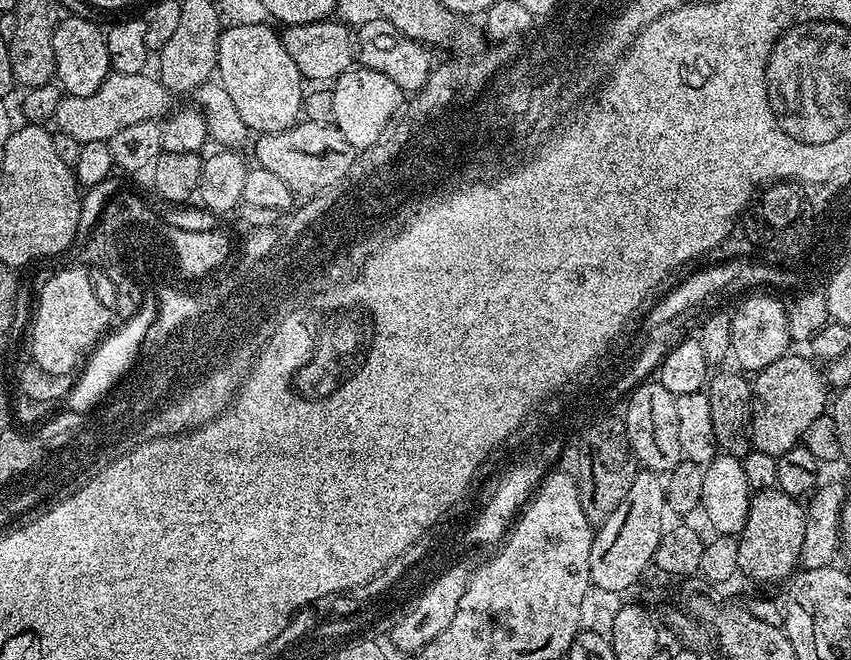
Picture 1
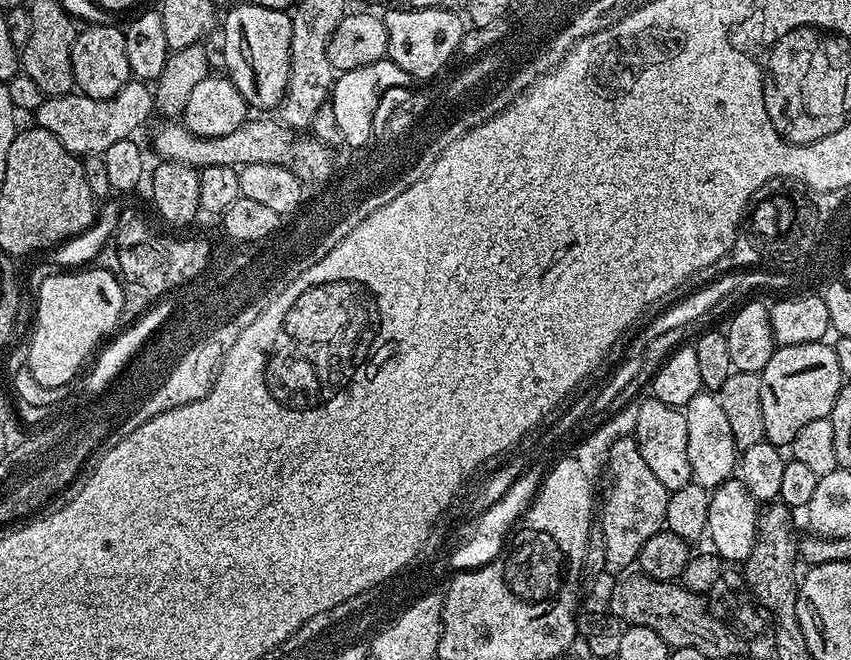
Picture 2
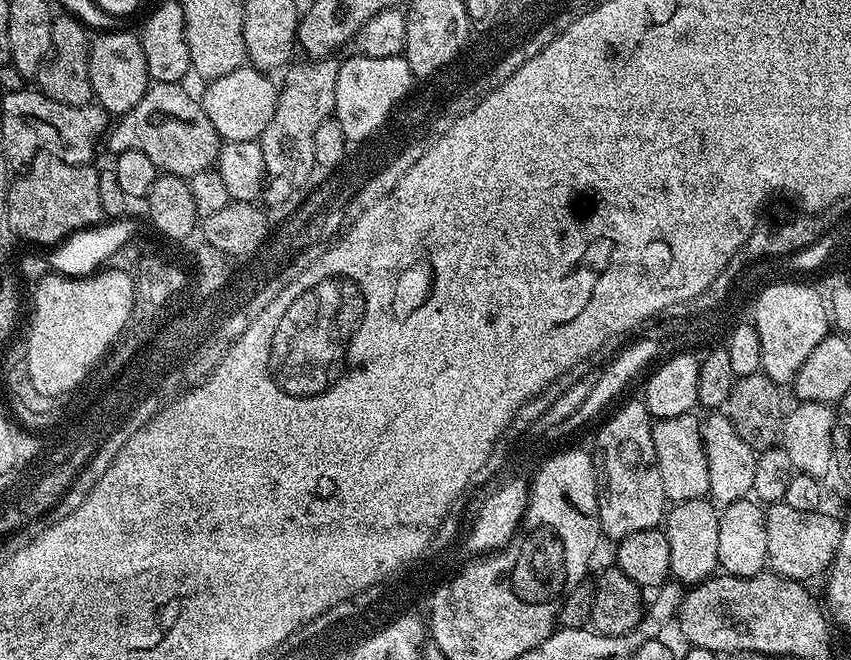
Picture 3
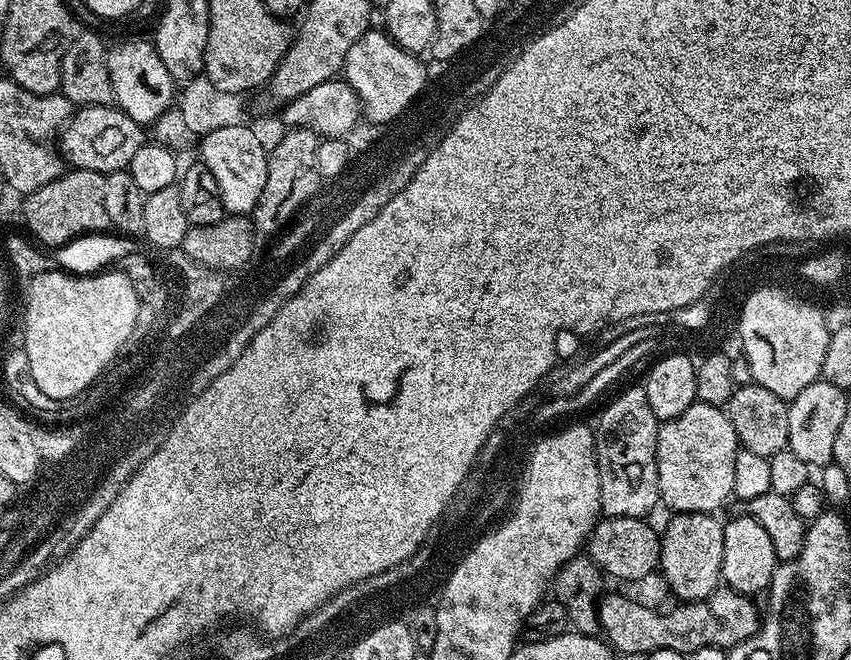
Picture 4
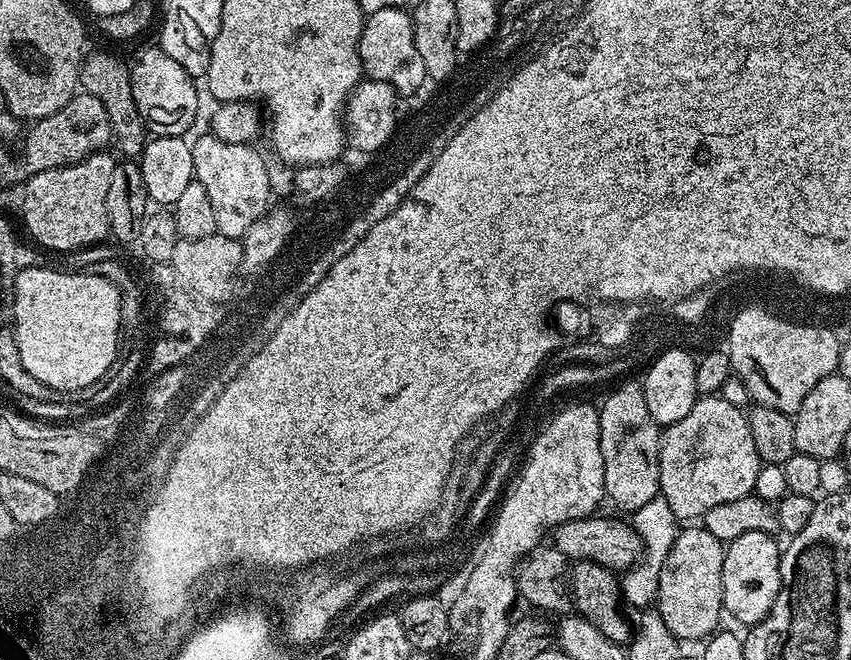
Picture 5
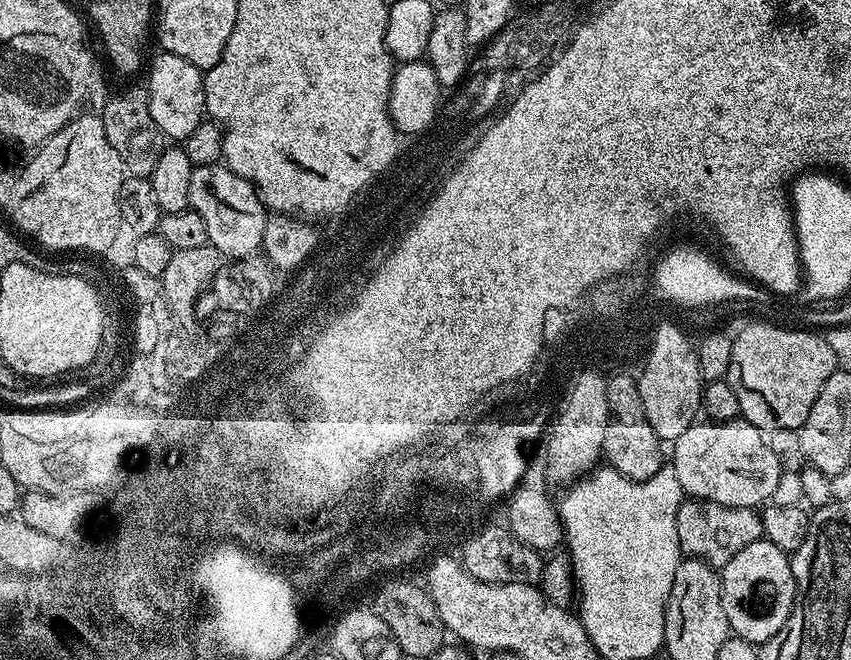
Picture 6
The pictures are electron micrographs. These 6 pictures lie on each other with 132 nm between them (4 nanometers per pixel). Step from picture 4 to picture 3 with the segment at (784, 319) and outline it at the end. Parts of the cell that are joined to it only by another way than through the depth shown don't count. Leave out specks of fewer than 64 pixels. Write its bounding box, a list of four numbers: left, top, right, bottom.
[755,288,828,386]

